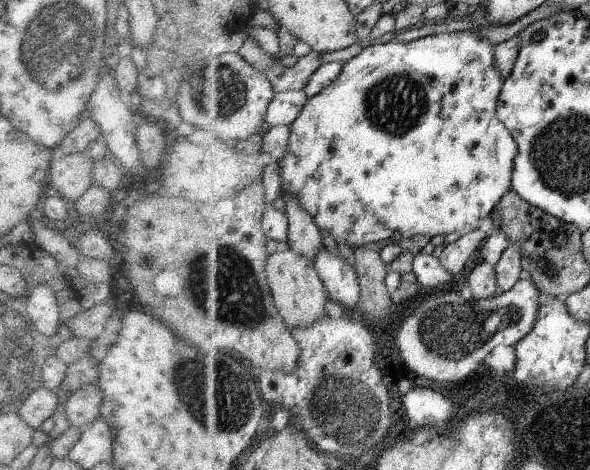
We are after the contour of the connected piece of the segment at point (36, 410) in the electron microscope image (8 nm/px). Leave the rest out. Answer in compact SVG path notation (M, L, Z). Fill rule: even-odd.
M42 385L27 397L17 412L29 427L37 430L43 421L52 417L61 400L60 392L51 391Z

